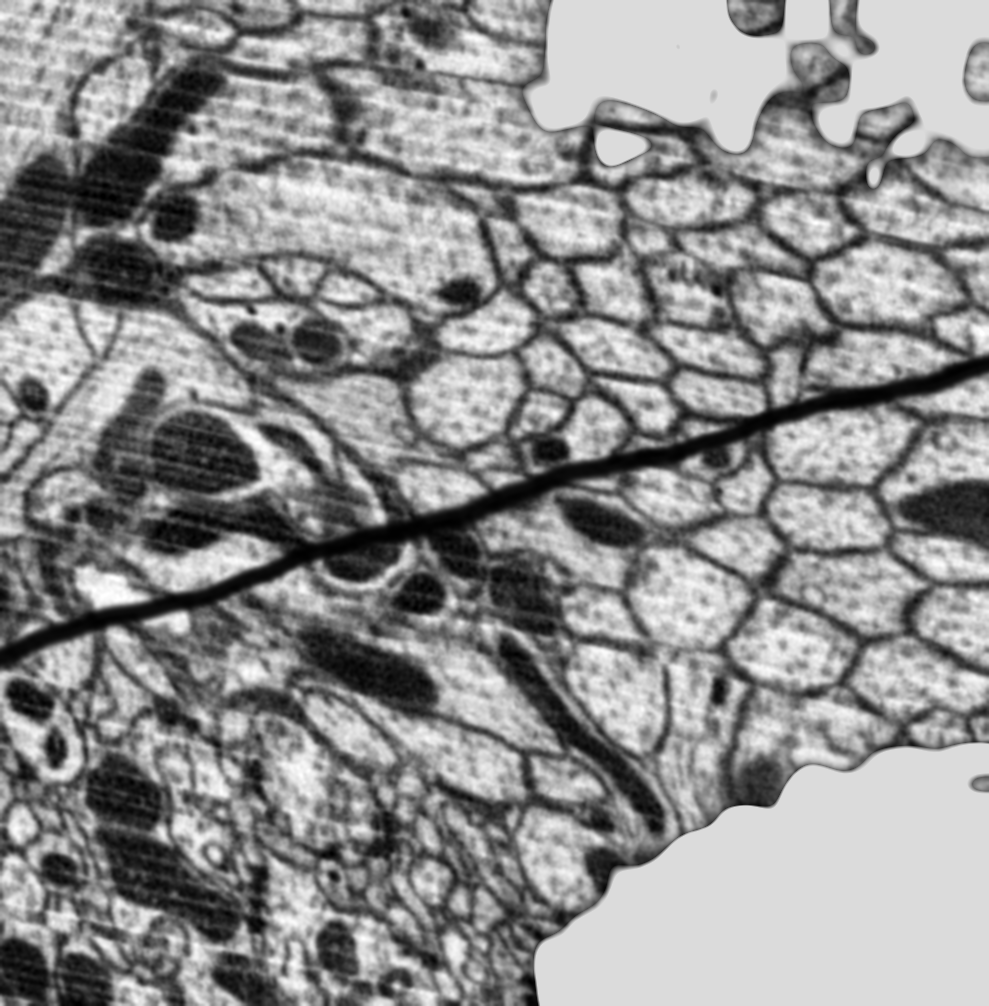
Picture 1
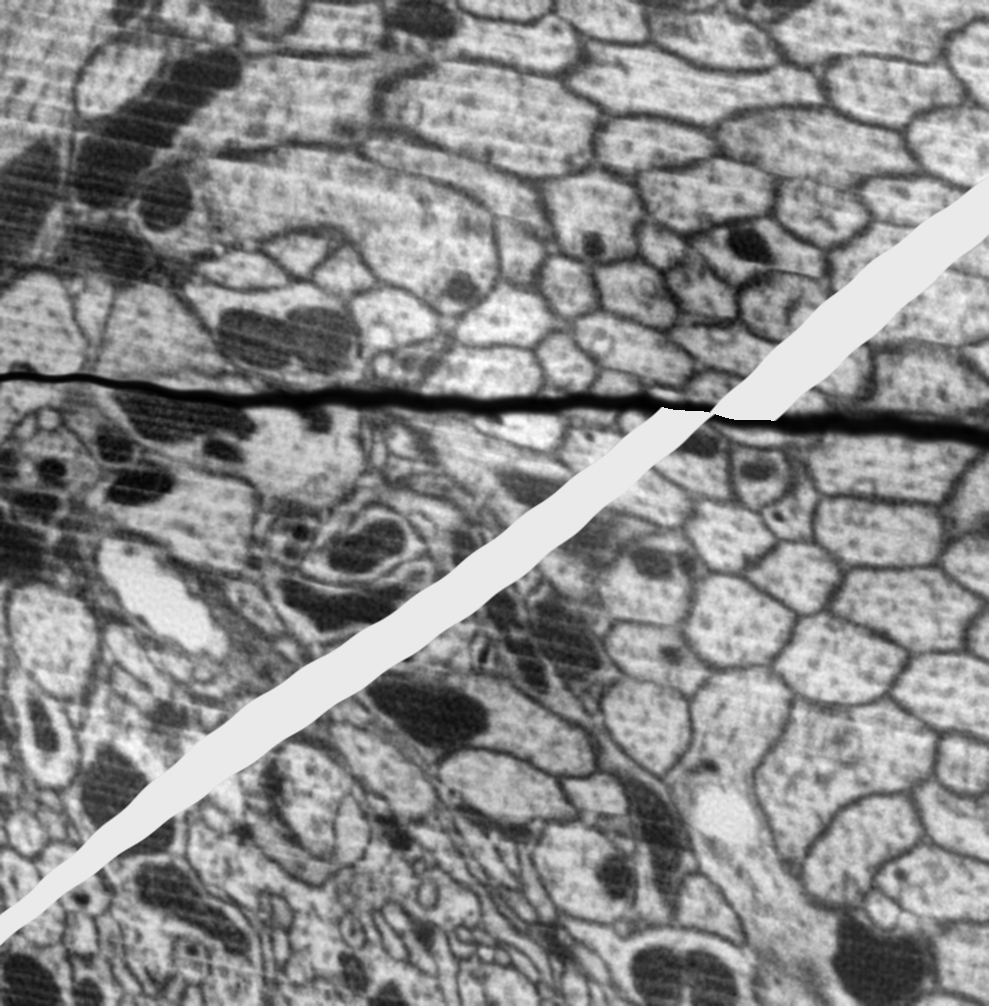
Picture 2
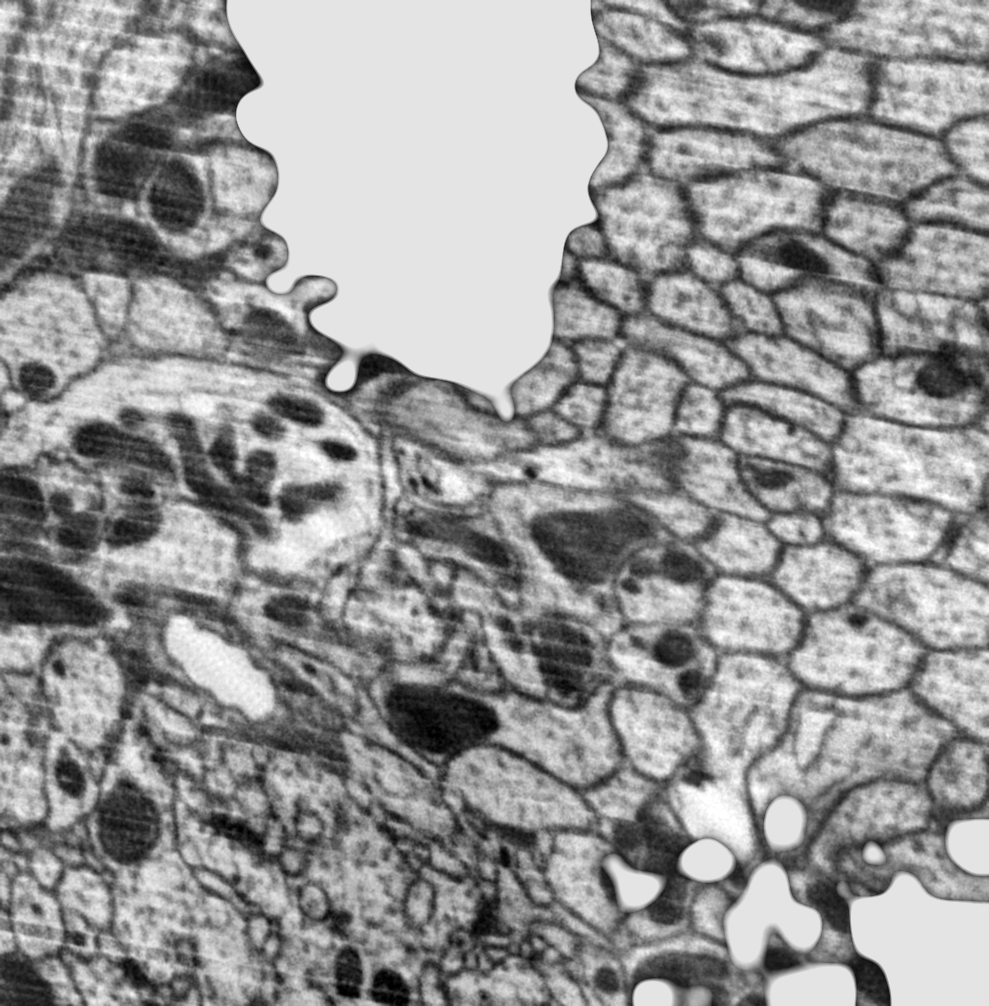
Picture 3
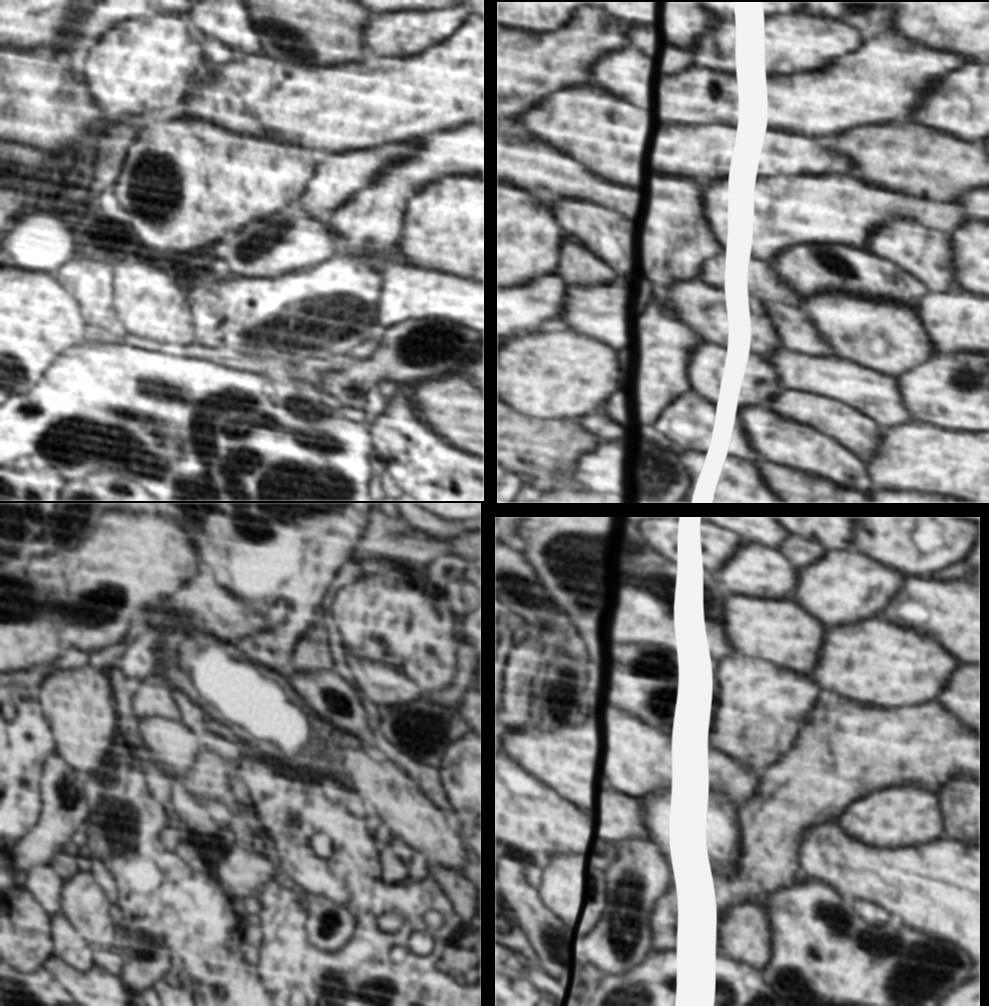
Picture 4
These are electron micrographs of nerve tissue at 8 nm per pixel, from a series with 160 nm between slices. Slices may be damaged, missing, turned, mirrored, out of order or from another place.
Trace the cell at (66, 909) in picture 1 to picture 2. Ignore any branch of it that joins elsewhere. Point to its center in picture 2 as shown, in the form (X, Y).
(81, 938)

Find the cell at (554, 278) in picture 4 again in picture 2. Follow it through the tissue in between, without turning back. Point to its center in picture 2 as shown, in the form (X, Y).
(393, 318)

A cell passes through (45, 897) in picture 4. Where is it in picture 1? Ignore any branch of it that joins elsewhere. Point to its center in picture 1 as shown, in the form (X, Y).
(21, 825)

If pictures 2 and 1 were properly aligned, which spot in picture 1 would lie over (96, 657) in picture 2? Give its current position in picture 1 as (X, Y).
(107, 670)

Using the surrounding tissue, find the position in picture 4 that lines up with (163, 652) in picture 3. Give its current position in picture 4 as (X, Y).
(147, 652)

